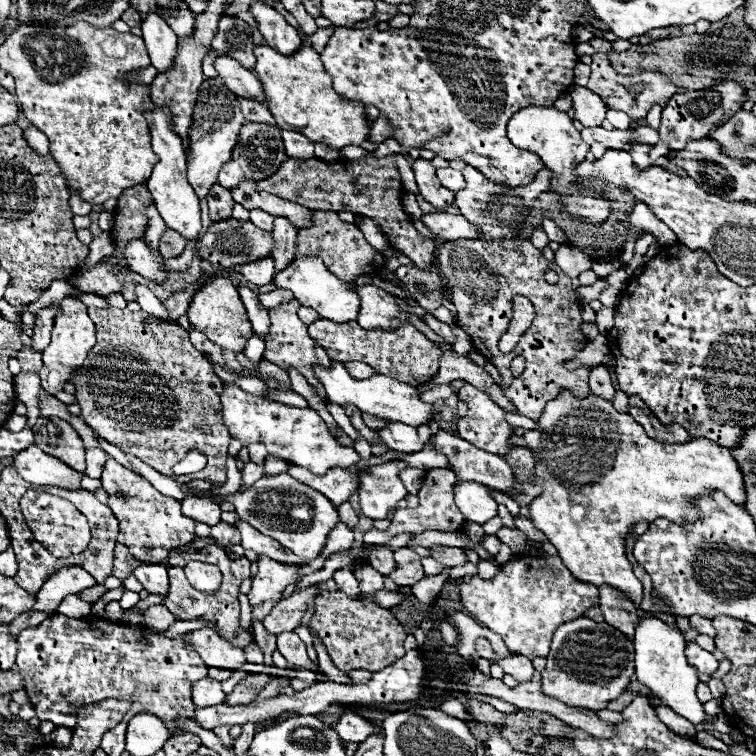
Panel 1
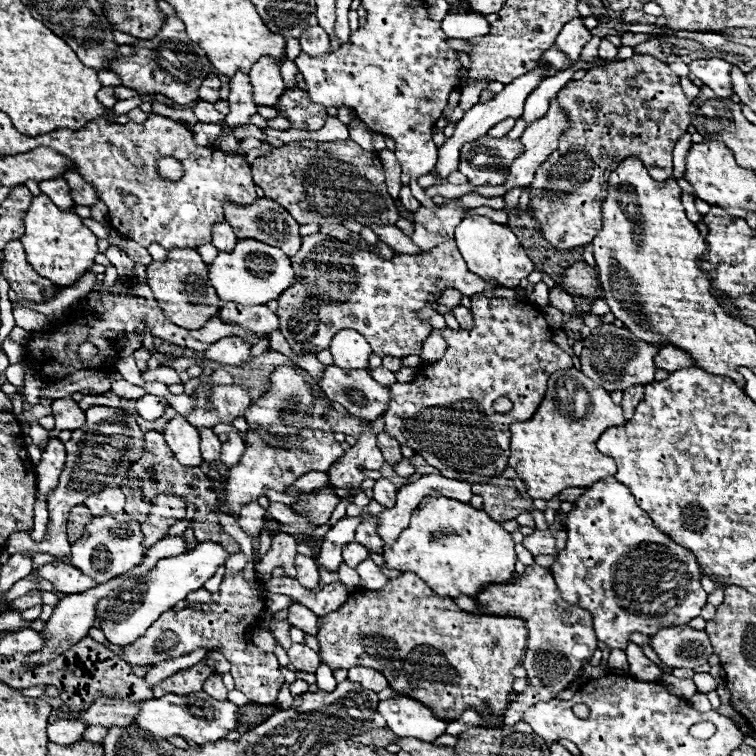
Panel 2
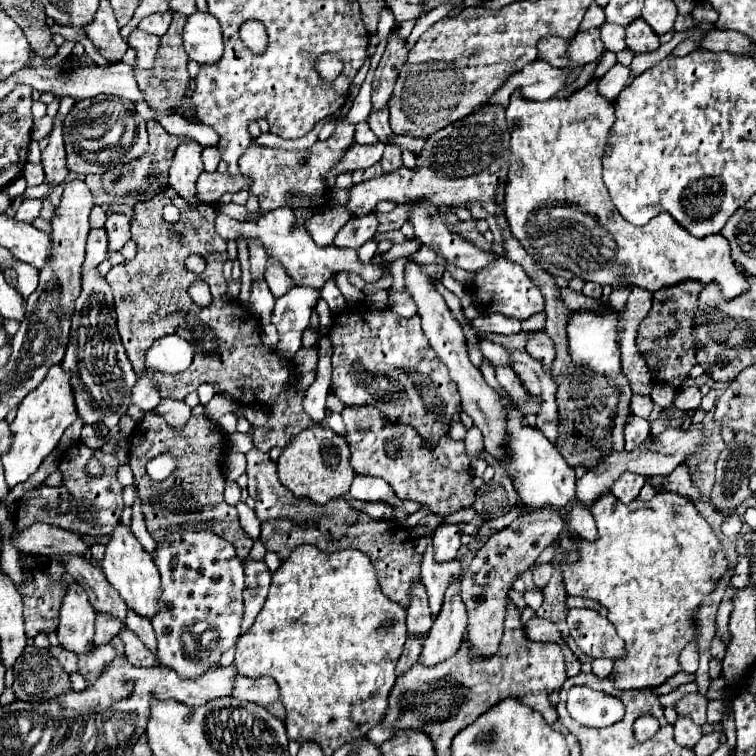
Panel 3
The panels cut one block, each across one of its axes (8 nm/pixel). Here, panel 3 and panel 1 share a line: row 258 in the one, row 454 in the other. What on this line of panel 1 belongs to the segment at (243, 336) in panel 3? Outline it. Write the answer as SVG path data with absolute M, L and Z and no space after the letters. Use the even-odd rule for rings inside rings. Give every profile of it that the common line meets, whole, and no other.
M88 306L88 314L92 322L98 324L98 342L88 354L84 366L78 368L70 378L70 382L76 386L76 398L82 408L82 420L100 438L134 454L144 464L152 466L156 472L164 476L178 478L180 482L190 482L196 478L208 480L212 484L226 482L226 450L230 444L230 434L220 420L220 384L224 382L214 374L214 368L208 362L208 358L190 344L188 332L178 324L162 322L142 310L100 310ZM190 450L206 454L208 466L196 474L176 476L172 470L174 464L178 464Z

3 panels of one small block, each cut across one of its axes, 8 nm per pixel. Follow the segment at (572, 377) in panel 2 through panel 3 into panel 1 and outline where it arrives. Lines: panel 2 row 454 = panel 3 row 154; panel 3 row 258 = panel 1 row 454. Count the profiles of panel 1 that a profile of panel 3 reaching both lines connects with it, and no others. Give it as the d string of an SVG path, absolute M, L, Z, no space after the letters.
M564 392L546 404L540 426L542 430L524 432L528 448L536 458L534 482L544 486L544 492L530 504L530 518L534 526L542 530L556 546L564 566L572 572L572 576L576 576L576 580L596 584L596 588L612 584L612 588L620 588L620 592L624 592L634 602L634 606L642 602L642 584L634 576L632 564L626 558L624 538L636 522L652 522L656 518L668 518L672 522L698 520L700 516L696 500L712 490L724 492L734 504L746 504L744 478L730 448L722 448L706 438L664 446L662 442L648 438L644 428L640 428L640 424L636 424L630 414L616 412L614 406L600 396L578 400Z

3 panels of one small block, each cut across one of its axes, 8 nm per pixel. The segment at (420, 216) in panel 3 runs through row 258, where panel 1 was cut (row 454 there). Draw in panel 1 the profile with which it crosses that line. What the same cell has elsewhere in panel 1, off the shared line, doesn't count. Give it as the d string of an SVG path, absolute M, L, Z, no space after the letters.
M438 430L434 442L438 444L438 450L448 456L458 478L482 480L482 484L488 484L488 488L496 492L504 492L506 496L512 496L512 492L516 490L514 472L510 464L504 462L504 458L478 450L466 440L444 430Z

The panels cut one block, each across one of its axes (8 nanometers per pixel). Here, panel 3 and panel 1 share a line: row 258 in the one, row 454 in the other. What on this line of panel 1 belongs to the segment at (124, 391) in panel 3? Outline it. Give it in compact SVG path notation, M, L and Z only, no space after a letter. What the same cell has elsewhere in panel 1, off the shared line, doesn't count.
M98 448L86 450L86 476L100 478L104 464L106 464L106 454L102 450L98 450Z

